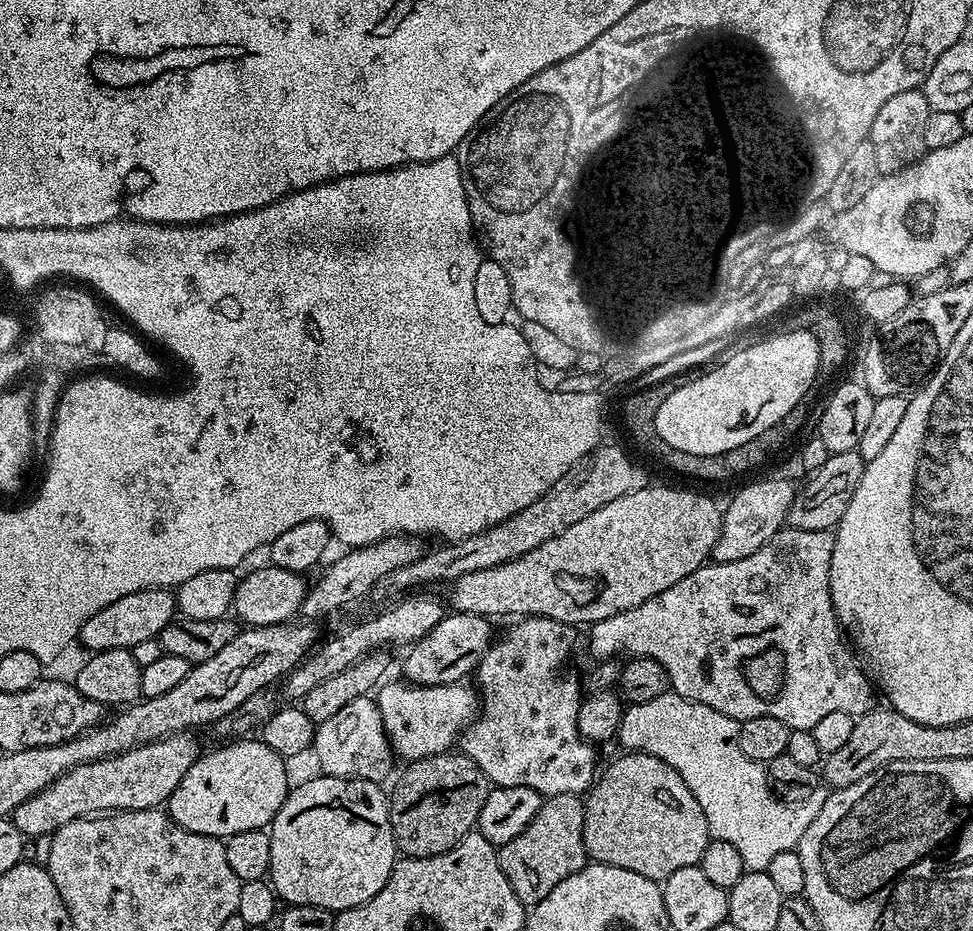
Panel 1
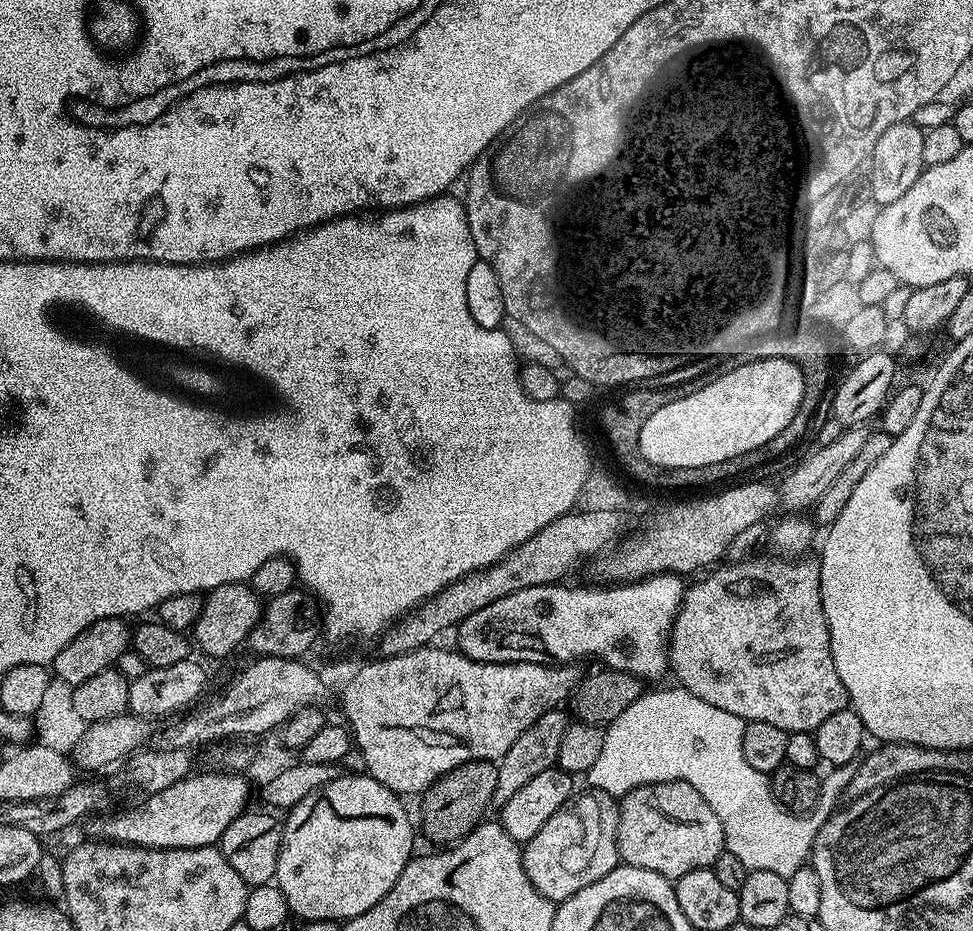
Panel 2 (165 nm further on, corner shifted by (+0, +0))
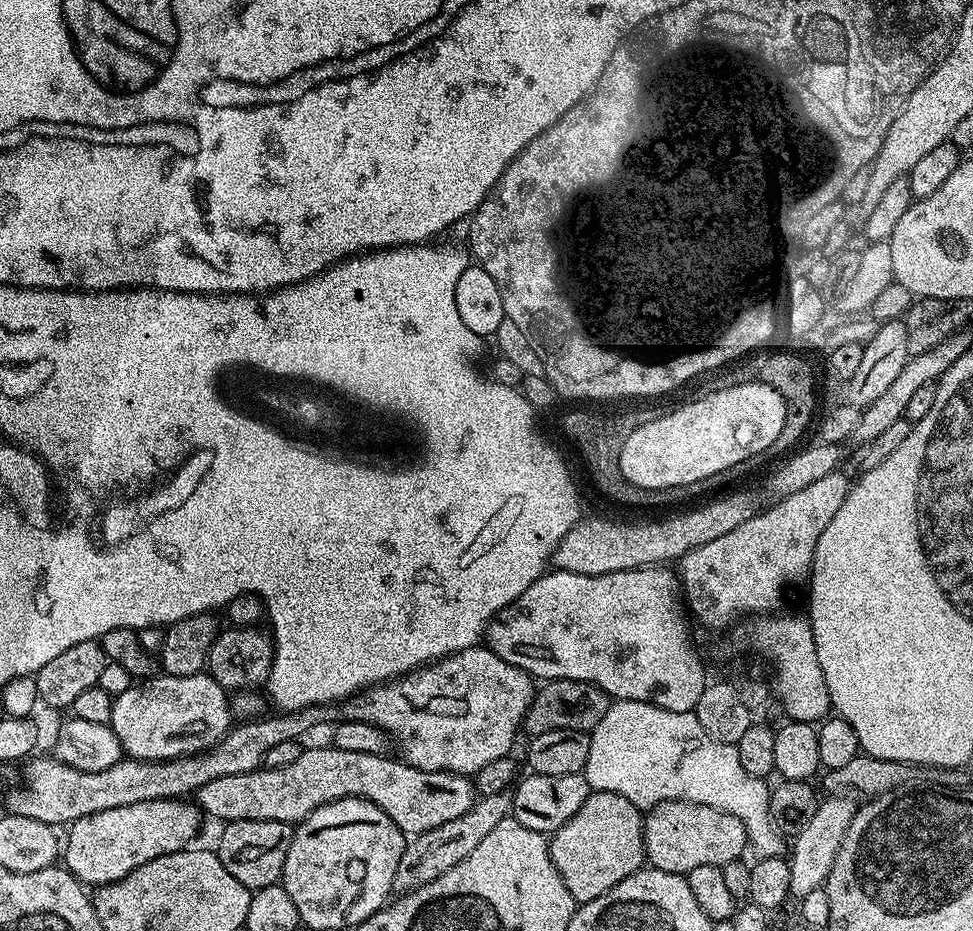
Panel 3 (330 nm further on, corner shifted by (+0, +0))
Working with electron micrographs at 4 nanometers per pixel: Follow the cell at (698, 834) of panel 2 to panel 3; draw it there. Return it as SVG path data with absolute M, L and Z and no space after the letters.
M662 800L644 816L644 854L647 863L658 870L686 874L694 866L718 866L741 859L749 847L746 826L714 806L691 804L688 800Z

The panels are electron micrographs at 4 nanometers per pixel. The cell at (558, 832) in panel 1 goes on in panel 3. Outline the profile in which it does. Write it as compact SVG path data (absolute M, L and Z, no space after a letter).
M589 791L586 802L557 832L551 833L550 858L577 905L602 898L618 882L645 867L644 816L622 794Z

